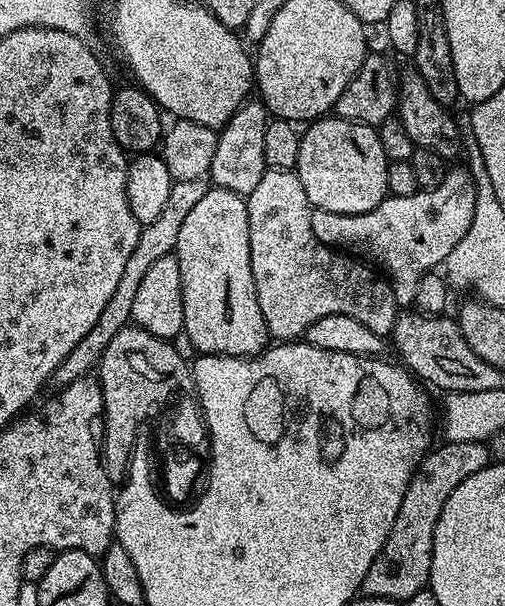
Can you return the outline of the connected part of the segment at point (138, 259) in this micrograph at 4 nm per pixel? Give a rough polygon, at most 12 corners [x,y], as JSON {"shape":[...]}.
{"shape":[[209,177],[174,182],[138,231],[92,332],[54,369],[55,387],[87,377],[112,336],[132,322],[144,272],[174,253]]}

